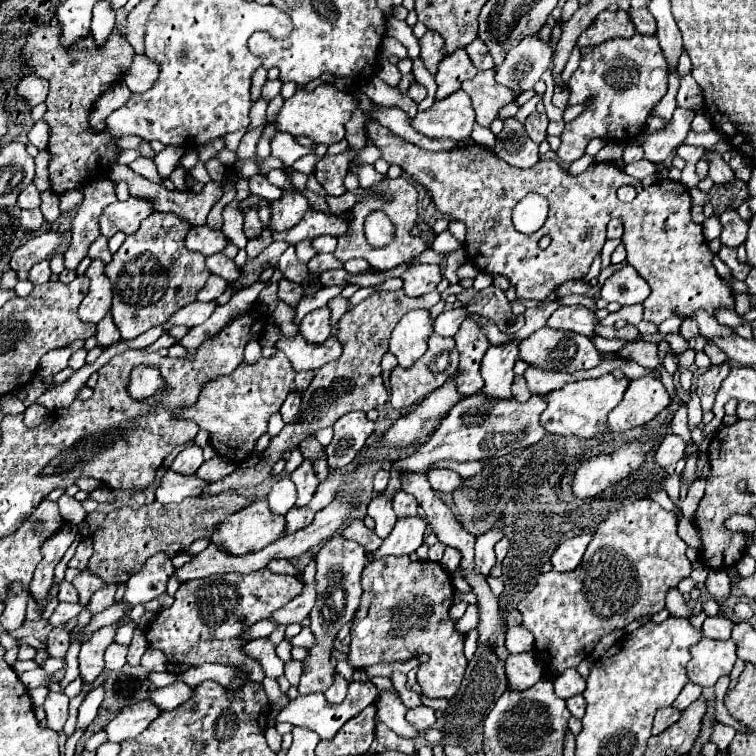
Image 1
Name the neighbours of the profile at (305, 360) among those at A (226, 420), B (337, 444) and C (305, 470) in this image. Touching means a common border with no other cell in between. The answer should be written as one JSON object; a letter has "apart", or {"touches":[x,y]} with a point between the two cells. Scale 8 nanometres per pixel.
{"A":{"touches":[301,370]},"B":"apart","C":"apart"}

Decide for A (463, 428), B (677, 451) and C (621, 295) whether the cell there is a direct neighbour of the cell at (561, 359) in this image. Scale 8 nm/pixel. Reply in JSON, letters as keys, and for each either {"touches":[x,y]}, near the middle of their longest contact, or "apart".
{"A":"apart","B":"apart","C":"apart"}

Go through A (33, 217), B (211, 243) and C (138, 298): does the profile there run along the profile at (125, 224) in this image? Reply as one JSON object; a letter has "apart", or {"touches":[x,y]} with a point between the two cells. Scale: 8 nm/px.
{"A":"apart","B":"apart","C":{"touches":[140,224]}}

